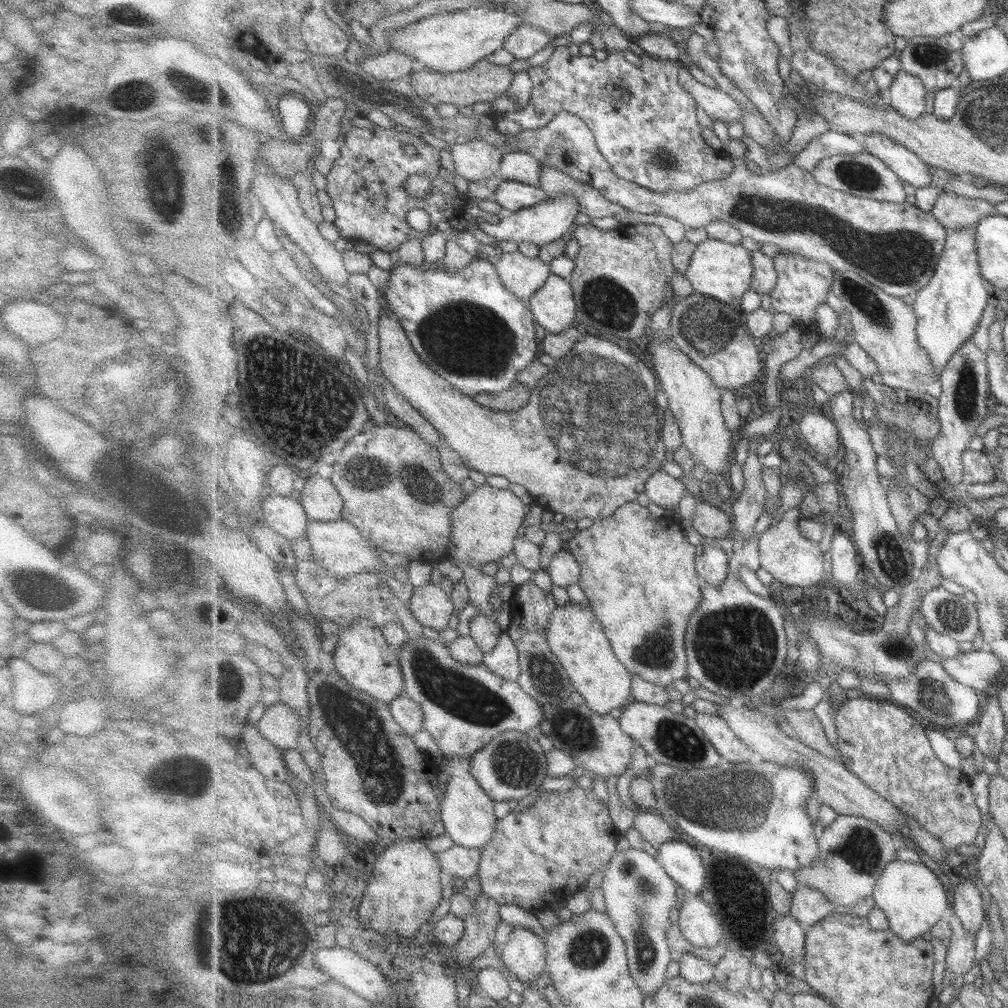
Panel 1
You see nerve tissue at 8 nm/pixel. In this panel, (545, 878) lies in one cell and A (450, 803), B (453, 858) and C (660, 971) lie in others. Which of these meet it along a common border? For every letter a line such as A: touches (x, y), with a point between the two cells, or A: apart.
A: touches (493, 834)
B: touches (479, 861)
C: touches (609, 862)

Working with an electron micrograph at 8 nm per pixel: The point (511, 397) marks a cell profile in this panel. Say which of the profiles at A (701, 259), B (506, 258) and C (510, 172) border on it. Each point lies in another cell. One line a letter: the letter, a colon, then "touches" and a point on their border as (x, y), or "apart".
A: apart
B: apart
C: apart

